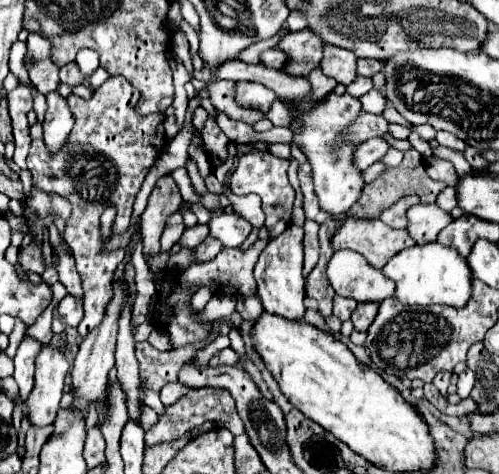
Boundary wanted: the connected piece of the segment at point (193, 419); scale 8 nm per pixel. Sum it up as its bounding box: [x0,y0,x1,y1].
[146,387,244,445]

